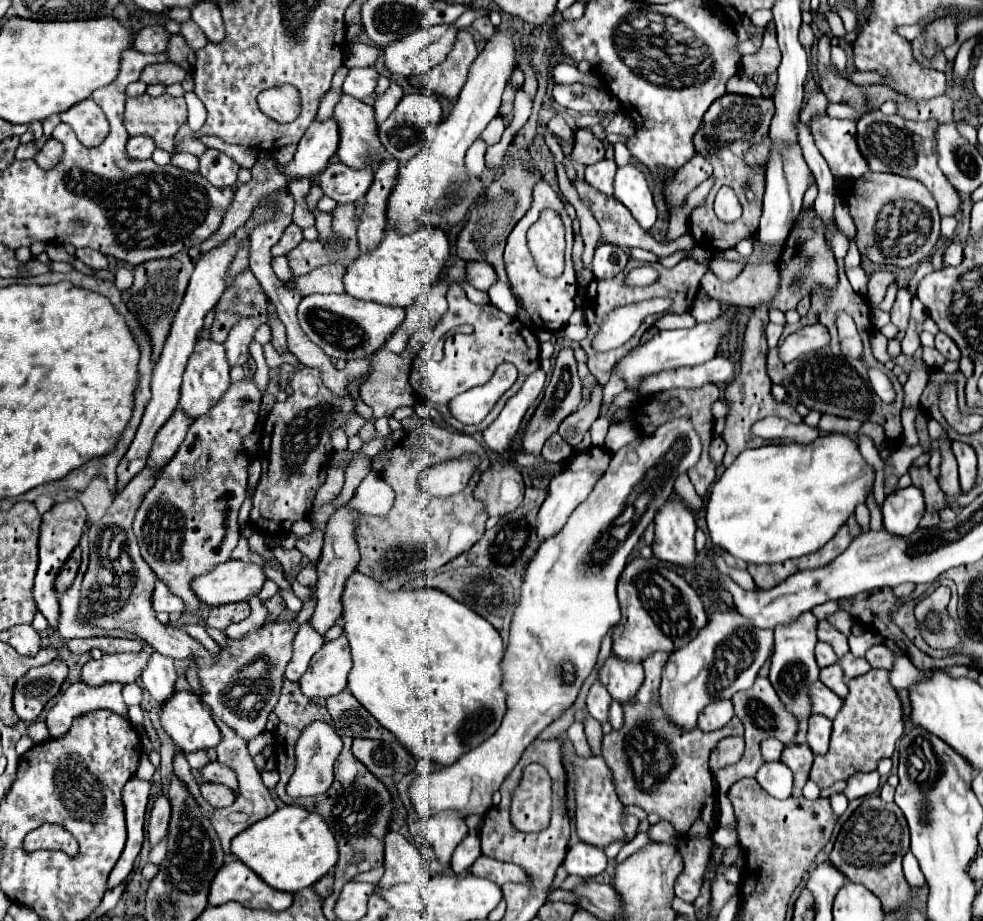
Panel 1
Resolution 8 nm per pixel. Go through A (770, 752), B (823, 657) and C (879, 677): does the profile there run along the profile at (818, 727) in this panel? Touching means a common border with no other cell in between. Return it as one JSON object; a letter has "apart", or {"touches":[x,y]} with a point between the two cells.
{"A":"apart","B":"apart","C":{"touches":[829,741]}}

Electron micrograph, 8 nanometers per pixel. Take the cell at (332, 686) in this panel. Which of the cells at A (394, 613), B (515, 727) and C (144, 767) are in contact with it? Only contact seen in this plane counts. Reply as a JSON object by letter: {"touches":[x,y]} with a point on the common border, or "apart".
{"A":{"touches":[351,658]},"B":"apart","C":"apart"}

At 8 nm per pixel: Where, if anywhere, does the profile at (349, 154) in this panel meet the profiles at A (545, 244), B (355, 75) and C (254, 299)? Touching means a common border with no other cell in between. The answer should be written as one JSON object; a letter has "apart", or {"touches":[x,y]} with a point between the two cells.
{"A":"apart","B":{"touches":[354,97]},"C":"apart"}

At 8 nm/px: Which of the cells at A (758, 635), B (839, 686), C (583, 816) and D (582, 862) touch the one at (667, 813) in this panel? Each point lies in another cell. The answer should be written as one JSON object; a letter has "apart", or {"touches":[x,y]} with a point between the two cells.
{"A":{"touches":[662,708]},"B":"apart","C":{"touches":[612,780]},"D":"apart"}

